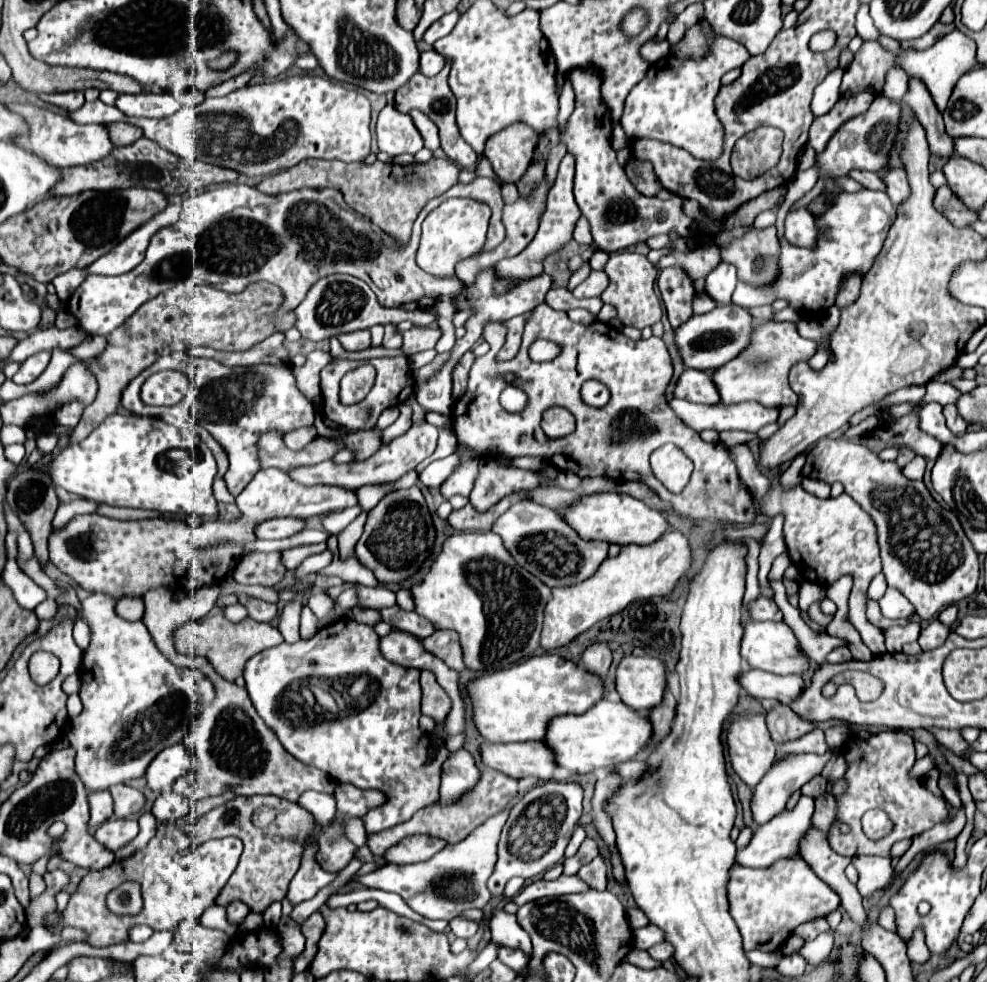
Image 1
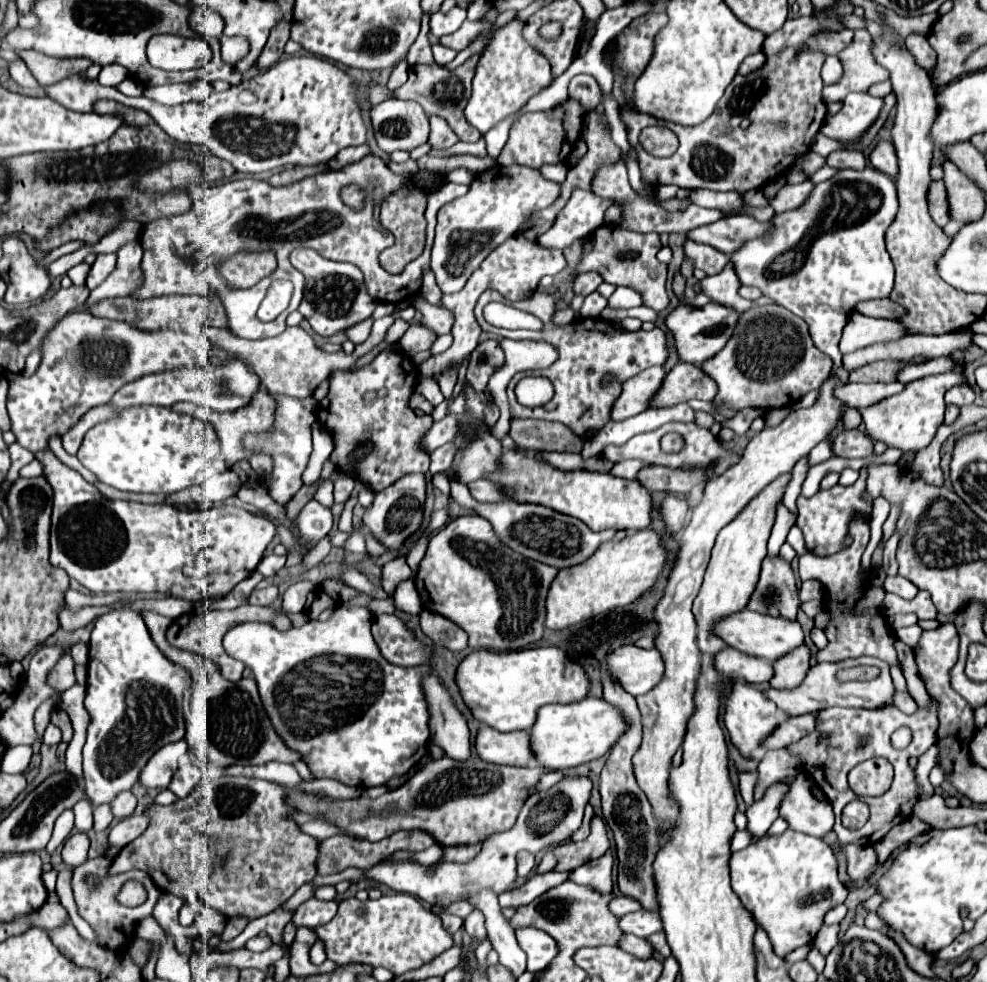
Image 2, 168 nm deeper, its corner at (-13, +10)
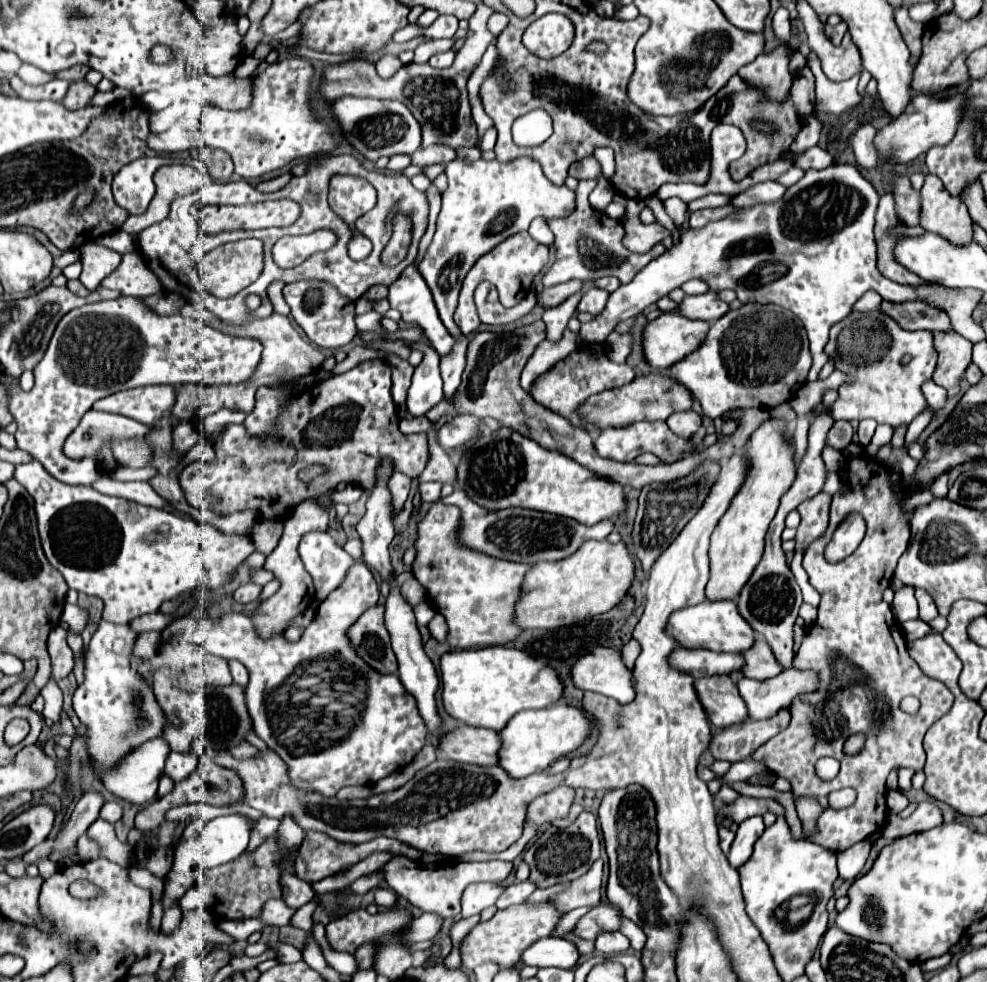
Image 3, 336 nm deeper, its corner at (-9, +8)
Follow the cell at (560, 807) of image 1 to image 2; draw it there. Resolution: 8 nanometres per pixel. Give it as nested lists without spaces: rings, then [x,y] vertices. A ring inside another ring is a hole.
[[[574,775],[574,777],[564,777],[560,783],[556,783],[554,787],[550,787],[548,791],[540,791],[534,793],[526,799],[524,807],[520,809],[518,821],[510,831],[504,833],[494,833],[482,847],[480,855],[476,859],[472,859],[466,865],[456,865],[456,863],[444,863],[440,865],[434,875],[428,875],[428,869],[424,865],[418,863],[380,863],[374,865],[372,869],[346,869],[342,873],[334,873],[334,875],[326,875],[326,877],[314,877],[314,881],[302,885],[286,903],[286,909],[296,909],[300,903],[304,903],[306,899],[314,897],[314,889],[318,887],[326,887],[326,885],[336,885],[344,879],[352,879],[354,883],[362,881],[362,879],[374,879],[380,881],[384,885],[388,885],[390,889],[398,891],[398,893],[408,893],[414,895],[426,903],[440,903],[440,905],[450,905],[454,901],[462,901],[468,899],[470,895],[474,895],[476,891],[484,889],[484,887],[492,887],[496,893],[504,893],[508,891],[514,881],[516,881],[516,867],[518,867],[518,853],[520,851],[528,851],[532,855],[550,849],[550,847],[558,847],[562,845],[562,841],[572,839],[572,833],[580,829],[582,825],[582,815],[584,815],[584,807],[588,805],[590,799],[590,791],[592,791],[592,781],[590,777],[584,775]]]

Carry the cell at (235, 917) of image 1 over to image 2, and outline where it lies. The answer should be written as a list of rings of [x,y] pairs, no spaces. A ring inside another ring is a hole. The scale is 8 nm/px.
[[[232,917],[232,919],[228,919],[228,925],[226,925],[224,933],[222,933],[222,941],[232,941],[234,937],[238,937],[246,929],[248,923],[250,921],[246,921],[244,917]]]

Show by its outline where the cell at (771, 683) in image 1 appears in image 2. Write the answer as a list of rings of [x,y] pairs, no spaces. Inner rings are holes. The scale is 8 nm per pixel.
[[[724,649],[722,653],[718,653],[716,667],[732,681],[742,683],[768,683],[774,677],[772,661],[738,653],[736,649]]]

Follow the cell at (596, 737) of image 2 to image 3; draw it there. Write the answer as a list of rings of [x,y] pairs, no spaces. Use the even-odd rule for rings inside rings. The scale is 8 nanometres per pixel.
[[[554,703],[538,711],[520,711],[498,733],[502,739],[502,747],[498,749],[498,767],[502,767],[514,779],[528,777],[536,771],[546,771],[556,759],[566,757],[570,751],[580,747],[588,731],[590,719],[584,715],[584,711],[566,703]]]

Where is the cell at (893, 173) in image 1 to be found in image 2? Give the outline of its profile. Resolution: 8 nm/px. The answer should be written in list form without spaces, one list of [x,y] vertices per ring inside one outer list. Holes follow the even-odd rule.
[[[880,141],[876,149],[868,157],[870,167],[886,173],[888,177],[896,179],[898,177],[898,157],[894,155],[894,145],[888,141]]]

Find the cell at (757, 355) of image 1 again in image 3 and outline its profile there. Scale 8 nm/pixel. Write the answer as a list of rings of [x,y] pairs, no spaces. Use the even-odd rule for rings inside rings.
[[[748,303],[742,305],[740,309],[728,311],[718,321],[714,321],[710,325],[710,331],[706,333],[706,339],[702,341],[702,347],[686,355],[686,359],[674,363],[674,367],[668,369],[668,375],[690,391],[692,399],[702,405],[704,415],[708,415],[710,419],[718,419],[722,413],[732,409],[744,409],[744,407],[770,409],[788,401],[790,397],[794,397],[796,389],[804,385],[810,365],[812,357],[808,349],[808,339],[800,321],[778,305]]]

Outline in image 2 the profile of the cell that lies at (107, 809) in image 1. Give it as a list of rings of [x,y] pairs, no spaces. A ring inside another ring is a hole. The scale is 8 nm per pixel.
[[[110,803],[94,807],[94,831],[106,829],[112,823],[112,819],[114,819],[114,815],[112,815],[112,809],[110,809]]]

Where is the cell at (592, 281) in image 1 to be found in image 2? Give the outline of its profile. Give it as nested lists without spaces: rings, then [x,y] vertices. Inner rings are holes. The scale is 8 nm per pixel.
[[[592,271],[580,273],[580,275],[576,277],[576,281],[574,281],[574,293],[582,293],[582,295],[586,297],[586,295],[590,295],[592,291],[596,291],[600,283],[602,283],[602,275],[600,275],[600,273],[592,273]]]

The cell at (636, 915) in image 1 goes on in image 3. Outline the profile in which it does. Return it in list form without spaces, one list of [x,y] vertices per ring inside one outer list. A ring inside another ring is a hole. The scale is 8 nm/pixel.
[[[574,909],[574,911],[570,911],[570,913],[566,913],[562,919],[560,919],[560,923],[556,925],[556,929],[550,933],[552,937],[562,937],[562,935],[566,935],[568,931],[572,931],[572,927],[576,925],[576,921],[586,913],[588,909]]]

